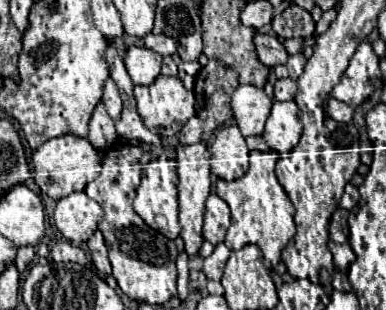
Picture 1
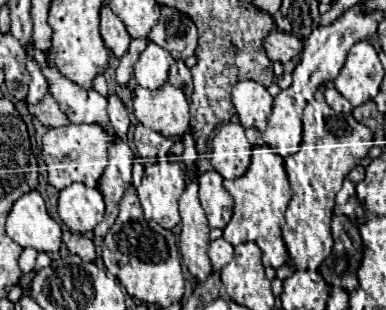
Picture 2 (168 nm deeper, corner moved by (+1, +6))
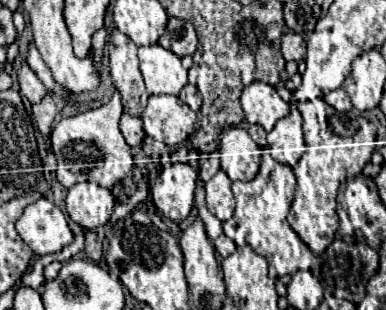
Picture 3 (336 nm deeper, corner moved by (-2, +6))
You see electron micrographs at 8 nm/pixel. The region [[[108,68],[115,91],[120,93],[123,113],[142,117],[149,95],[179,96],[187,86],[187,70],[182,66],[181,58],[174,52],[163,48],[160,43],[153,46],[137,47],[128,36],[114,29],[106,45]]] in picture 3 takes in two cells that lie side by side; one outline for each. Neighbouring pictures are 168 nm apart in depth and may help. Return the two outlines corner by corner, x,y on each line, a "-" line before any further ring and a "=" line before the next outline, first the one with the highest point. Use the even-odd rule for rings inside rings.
114,29
106,45
108,68
115,91
120,93
123,113
142,117
149,98
139,68
138,47
120,30
=
160,43
138,47
139,68
148,95
179,96
187,86
187,70
181,58

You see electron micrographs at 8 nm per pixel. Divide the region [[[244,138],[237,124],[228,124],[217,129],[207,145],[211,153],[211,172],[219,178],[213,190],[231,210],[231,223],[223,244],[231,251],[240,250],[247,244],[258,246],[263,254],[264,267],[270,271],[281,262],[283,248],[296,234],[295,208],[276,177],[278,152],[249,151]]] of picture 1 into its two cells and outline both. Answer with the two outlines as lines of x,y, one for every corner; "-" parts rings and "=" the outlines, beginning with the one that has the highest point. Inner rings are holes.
228,124
228,126
223,126
215,131
215,135
213,135
213,139
211,139
207,148
211,153
209,161
211,172
216,174
219,179
236,180
244,176
248,171
249,150
244,138
245,136
240,133
237,124
=
274,150
249,151
249,168
246,174
231,181
218,179
213,189
231,210
231,223
223,244
231,251
240,250
247,244
258,246
263,254
264,267
268,271
278,266
283,248
296,234
294,205
276,177
275,167
279,157

